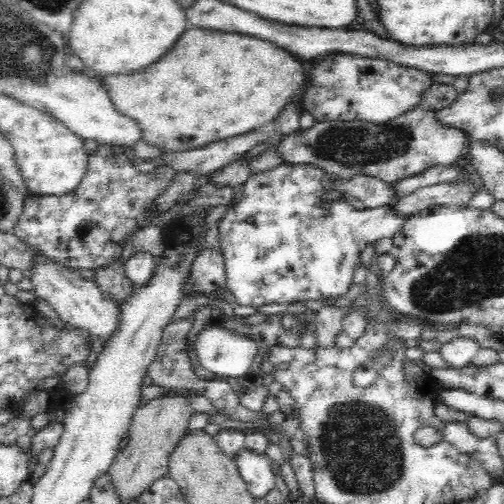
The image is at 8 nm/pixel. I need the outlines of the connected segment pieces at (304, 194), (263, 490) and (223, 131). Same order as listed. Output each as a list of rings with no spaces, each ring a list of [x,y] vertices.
[[[282,163],[275,166],[272,170],[265,170],[261,173],[254,173],[248,176],[244,186],[244,197],[240,202],[229,207],[228,212],[218,221],[219,242],[221,251],[225,260],[227,281],[224,286],[225,291],[236,299],[236,304],[240,306],[264,306],[264,304],[295,304],[304,303],[308,300],[336,301],[344,296],[352,284],[352,276],[354,276],[354,268],[359,262],[360,252],[366,248],[366,244],[380,240],[382,238],[391,238],[398,232],[398,228],[402,226],[404,219],[398,217],[392,211],[392,205],[384,205],[374,209],[357,210],[349,204],[349,199],[343,199],[340,204],[336,204],[333,200],[327,198],[327,192],[333,187],[334,179],[325,171],[320,170],[316,165],[293,164],[287,165]]]
[[[244,447],[238,451],[234,461],[254,499],[265,498],[275,488],[276,476],[272,471],[272,461],[266,454],[257,455]]]
[[[188,27],[174,44],[174,50],[150,66],[150,70],[132,76],[104,78],[100,82],[109,92],[115,109],[138,122],[146,144],[158,146],[166,154],[178,154],[256,129],[270,128],[284,106],[300,102],[308,82],[306,74],[309,72],[306,73],[296,56],[262,38]]]

